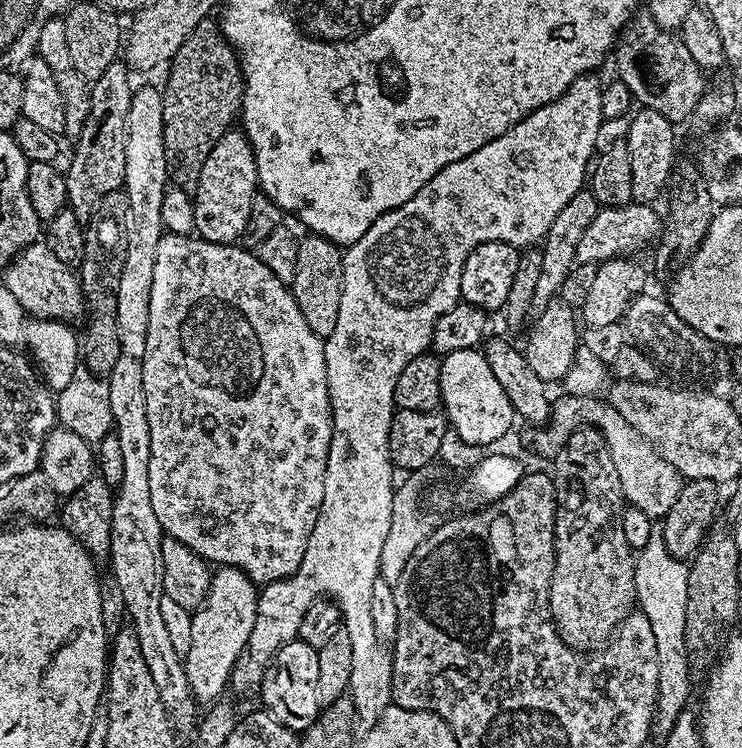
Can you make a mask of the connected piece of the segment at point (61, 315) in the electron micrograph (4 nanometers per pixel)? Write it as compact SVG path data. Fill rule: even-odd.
M37 242L26 245L9 264L3 265L2 272L4 272L2 282L6 286L6 290L10 290L10 294L14 294L14 298L18 298L18 302L29 317L37 320L76 322L79 316L81 319L85 315L84 292L80 288L79 275L69 265L63 264L58 258L54 258L54 254L48 249L47 243Z

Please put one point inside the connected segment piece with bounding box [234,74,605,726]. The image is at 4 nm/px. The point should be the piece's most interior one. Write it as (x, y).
(405, 272)

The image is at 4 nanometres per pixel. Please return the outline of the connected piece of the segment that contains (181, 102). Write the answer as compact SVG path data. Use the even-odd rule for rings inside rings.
M212 18L194 26L186 42L178 46L178 54L174 54L166 71L168 81L162 84L166 166L173 185L192 190L198 182L198 174L202 174L202 162L206 162L206 158L210 158L210 150L214 150L214 142L218 142L218 138L222 138L222 134L233 127L232 119L235 121L239 117L244 103L244 72L240 68L239 56L224 39L219 23Z

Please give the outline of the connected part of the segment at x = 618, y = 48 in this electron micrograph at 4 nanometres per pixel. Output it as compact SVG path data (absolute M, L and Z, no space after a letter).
M637 14L625 24L620 35L616 37L614 60L615 56L615 75L631 90L633 97L643 107L658 110L658 114L662 114L662 118L666 118L673 126L680 126L683 120L685 123L692 116L706 89L706 72L698 66L698 62L694 62L690 50L686 50L686 42L682 42L675 31L661 29L652 15Z

